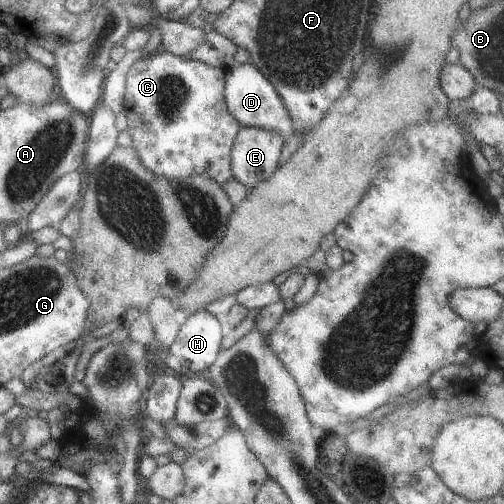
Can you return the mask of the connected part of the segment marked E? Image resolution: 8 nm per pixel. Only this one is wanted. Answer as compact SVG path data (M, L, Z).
M241 127L231 148L234 178L249 189L270 178L278 168L278 158L287 138L258 127Z

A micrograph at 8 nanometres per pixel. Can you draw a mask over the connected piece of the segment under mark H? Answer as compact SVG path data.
M206 310L194 312L180 327L174 342L169 346L166 365L187 375L206 370L221 351L220 343L226 330L222 317L213 316Z

